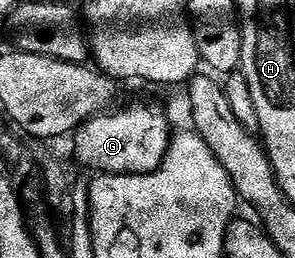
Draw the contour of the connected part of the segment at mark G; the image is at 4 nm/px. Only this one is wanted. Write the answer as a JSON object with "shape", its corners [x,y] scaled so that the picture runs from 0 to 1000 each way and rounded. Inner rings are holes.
{"shape":[[[451,399],[414,430],[315,450],[244,527],[247,585],[261,616],[315,671],[346,678],[495,678],[536,663],[573,585],[573,461],[546,415],[519,399]]]}

